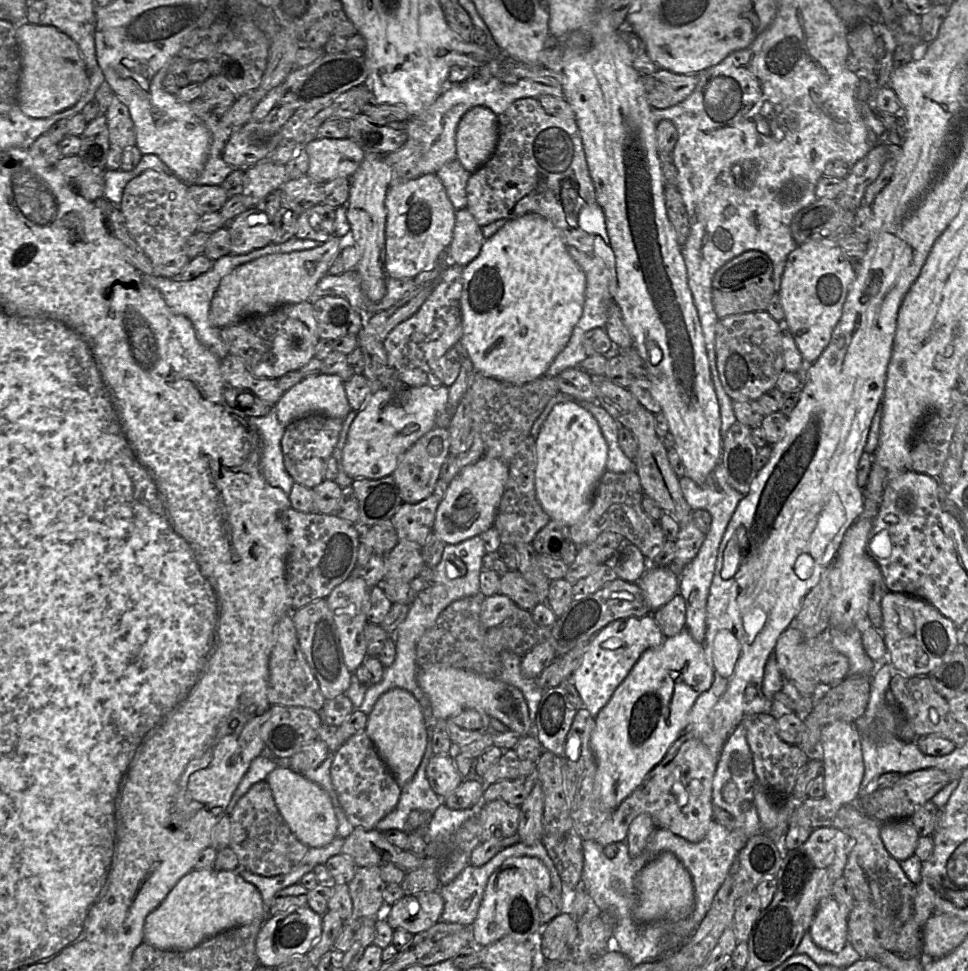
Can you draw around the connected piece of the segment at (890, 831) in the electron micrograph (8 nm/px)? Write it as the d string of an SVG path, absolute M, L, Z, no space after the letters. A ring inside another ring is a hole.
M910 819L893 820L880 825L880 838L889 855L898 862L914 855L919 834Z

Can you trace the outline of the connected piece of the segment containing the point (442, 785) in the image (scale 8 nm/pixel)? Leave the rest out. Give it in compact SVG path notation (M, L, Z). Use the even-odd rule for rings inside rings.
M434 755L426 768L426 777L431 789L440 798L453 792L464 780L450 755Z

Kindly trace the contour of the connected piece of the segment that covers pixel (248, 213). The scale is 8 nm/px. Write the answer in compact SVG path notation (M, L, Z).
M248 208L225 226L230 233L230 253L246 254L272 243L275 227L267 214Z

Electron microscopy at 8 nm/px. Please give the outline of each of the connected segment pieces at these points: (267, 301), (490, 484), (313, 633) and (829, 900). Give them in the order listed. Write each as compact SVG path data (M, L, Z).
M333 236L310 250L267 255L235 267L222 278L211 300L212 325L222 328L249 316L268 314L284 305L309 301L319 281L328 274L333 260L340 256L343 246L342 240Z
M483 456L472 465L468 465L449 483L444 498L440 501L434 522L435 533L445 544L459 544L494 526L497 511L508 479L508 464L500 459Z
M326 598L318 599L291 613L296 628L299 646L318 681L326 700L344 694L350 686L352 672L347 668L333 614Z
M833 896L824 898L808 930L813 942L823 950L840 952L848 942L847 917L844 907Z

